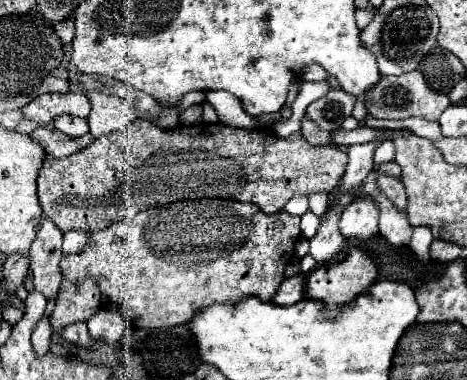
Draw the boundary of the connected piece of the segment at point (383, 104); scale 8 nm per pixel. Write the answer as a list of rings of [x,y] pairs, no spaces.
[[[407,72],[401,76],[383,76],[379,80],[379,86],[367,94],[367,110],[373,118],[389,118],[389,120],[405,120],[411,116],[419,116],[425,120],[437,120],[439,114],[451,106],[449,96],[445,94],[433,94],[431,88],[425,84],[423,74]]]

